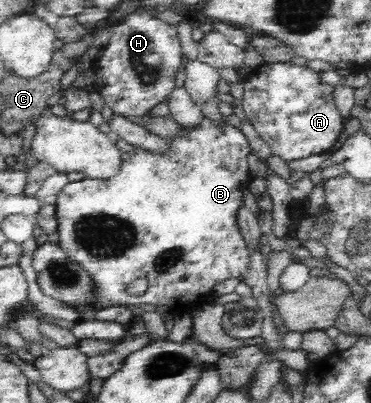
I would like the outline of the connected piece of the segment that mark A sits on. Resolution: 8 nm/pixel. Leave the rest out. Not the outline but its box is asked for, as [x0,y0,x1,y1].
[240,62,344,161]

